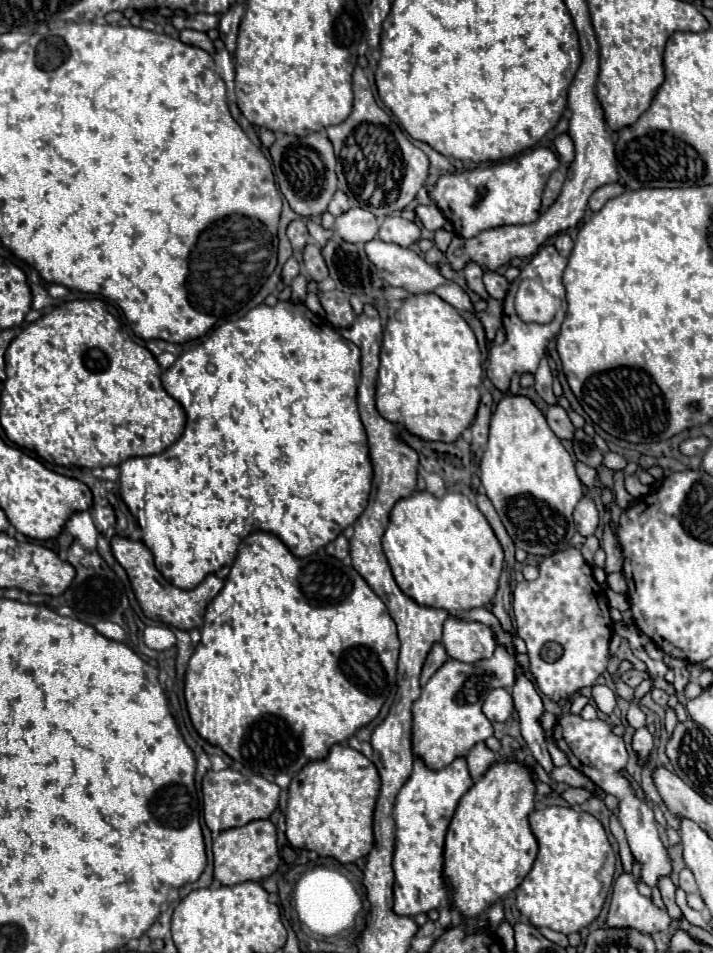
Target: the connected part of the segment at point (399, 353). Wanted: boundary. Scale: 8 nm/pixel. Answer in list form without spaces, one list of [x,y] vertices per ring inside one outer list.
[[[436,293],[406,297],[384,329],[376,385],[378,411],[426,441],[456,441],[472,425],[480,403],[480,355],[474,331],[450,303]]]

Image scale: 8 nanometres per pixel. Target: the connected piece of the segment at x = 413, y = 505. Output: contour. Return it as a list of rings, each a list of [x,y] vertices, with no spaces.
[[[448,489],[442,497],[414,491],[396,501],[382,535],[382,549],[398,587],[420,605],[470,611],[488,605],[498,589],[502,547],[476,503],[456,489]]]

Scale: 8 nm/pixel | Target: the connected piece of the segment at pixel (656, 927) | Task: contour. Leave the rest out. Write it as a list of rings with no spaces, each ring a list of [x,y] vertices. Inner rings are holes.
[[[622,873],[614,881],[606,925],[642,929],[642,933],[656,933],[668,931],[670,921],[672,919],[668,911],[656,907],[650,897],[640,895],[632,873]]]

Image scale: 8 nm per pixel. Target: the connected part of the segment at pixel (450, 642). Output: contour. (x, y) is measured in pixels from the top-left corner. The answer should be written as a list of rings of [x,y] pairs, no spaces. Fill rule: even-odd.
[[[450,615],[444,623],[442,645],[446,647],[452,659],[466,663],[490,657],[496,649],[492,631],[486,625],[476,621],[460,621],[454,615]]]

